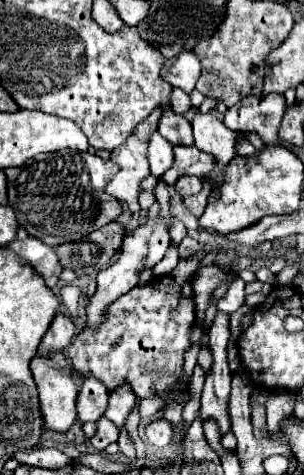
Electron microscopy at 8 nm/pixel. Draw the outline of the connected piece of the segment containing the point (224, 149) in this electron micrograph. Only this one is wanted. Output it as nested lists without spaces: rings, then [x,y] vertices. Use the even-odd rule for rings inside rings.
[[[197,112],[193,118],[193,134],[195,134],[195,146],[213,154],[217,160],[217,166],[213,168],[213,172],[209,176],[205,176],[205,180],[209,180],[211,184],[219,184],[221,178],[221,170],[223,166],[233,160],[235,156],[235,132],[231,132],[221,118],[217,118],[215,114],[201,114]]]

